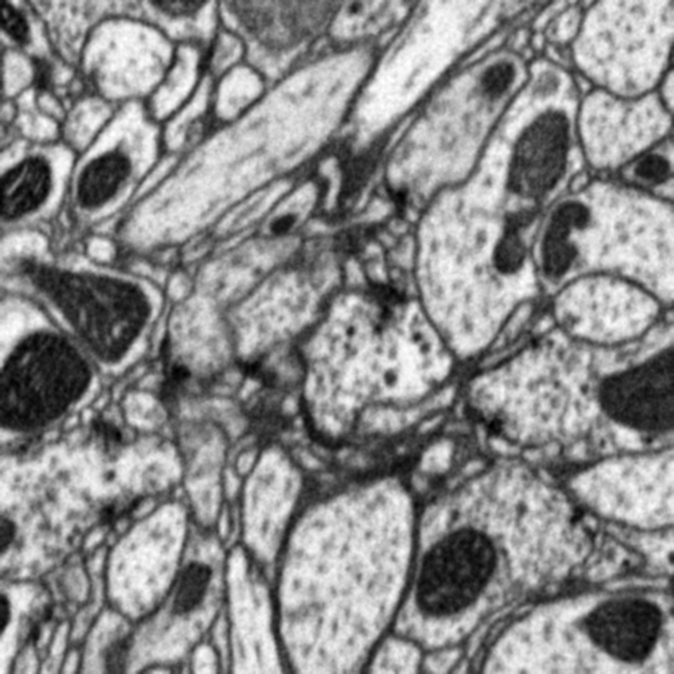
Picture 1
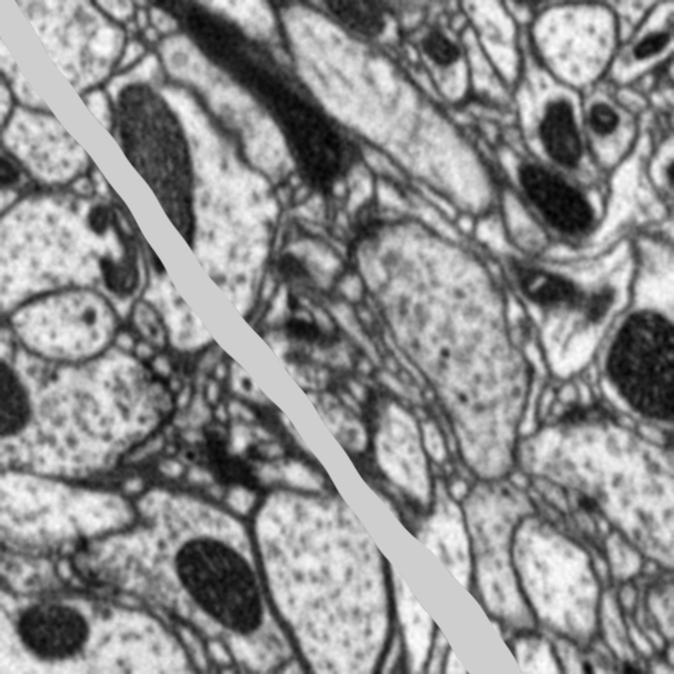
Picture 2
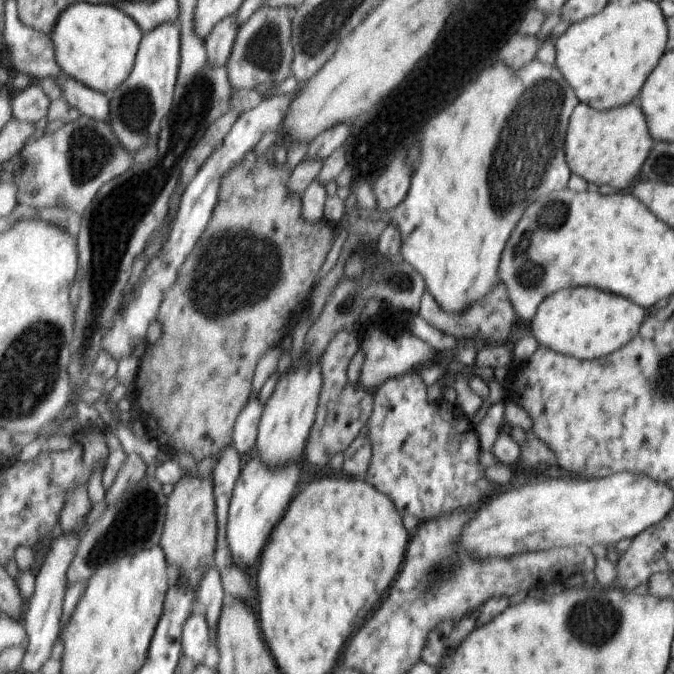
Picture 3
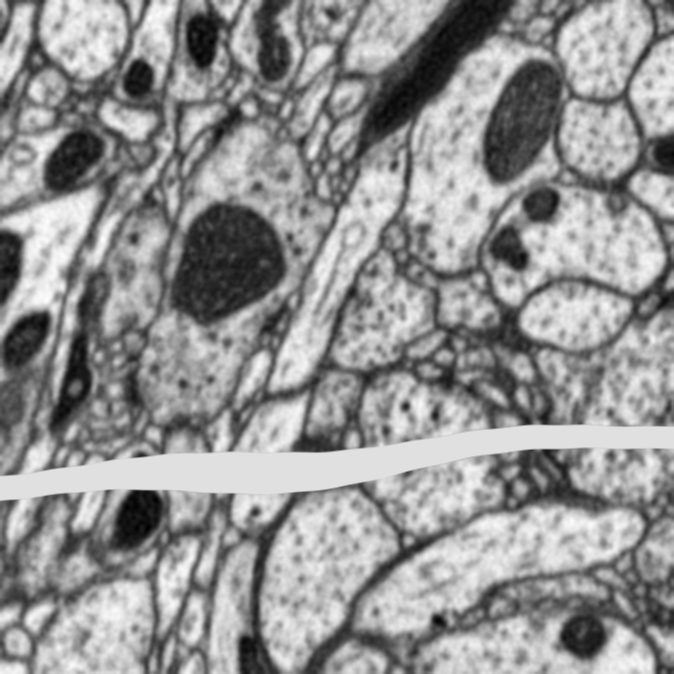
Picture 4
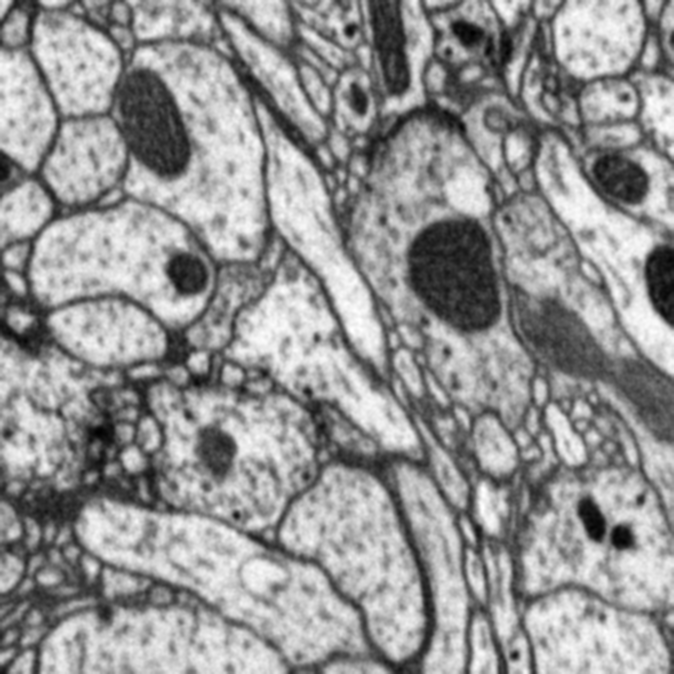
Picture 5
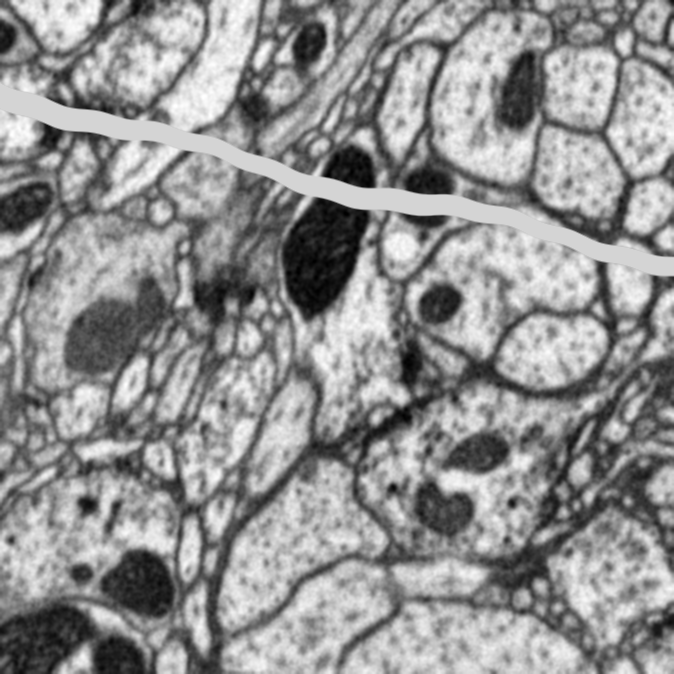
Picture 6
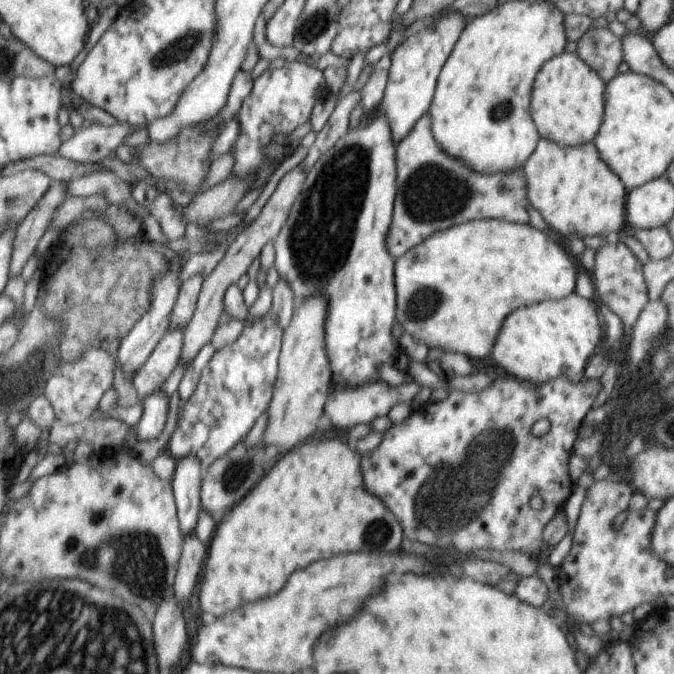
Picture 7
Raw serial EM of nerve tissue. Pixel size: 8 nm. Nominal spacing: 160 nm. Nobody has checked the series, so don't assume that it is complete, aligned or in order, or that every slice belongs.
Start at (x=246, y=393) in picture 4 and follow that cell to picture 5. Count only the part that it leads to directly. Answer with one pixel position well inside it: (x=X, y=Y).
(x=403, y=360)

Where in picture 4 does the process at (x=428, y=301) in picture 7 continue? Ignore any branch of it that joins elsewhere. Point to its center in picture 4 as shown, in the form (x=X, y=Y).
(x=551, y=232)

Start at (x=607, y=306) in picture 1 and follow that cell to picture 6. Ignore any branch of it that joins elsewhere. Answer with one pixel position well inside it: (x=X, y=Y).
(x=548, y=355)

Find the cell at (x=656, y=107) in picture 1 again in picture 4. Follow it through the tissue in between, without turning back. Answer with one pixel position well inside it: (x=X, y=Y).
(x=599, y=141)

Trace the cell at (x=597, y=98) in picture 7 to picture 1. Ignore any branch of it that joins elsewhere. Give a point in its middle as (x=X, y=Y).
(x=625, y=41)

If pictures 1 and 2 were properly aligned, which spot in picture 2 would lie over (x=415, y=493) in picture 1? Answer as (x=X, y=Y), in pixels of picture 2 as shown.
(x=247, y=501)

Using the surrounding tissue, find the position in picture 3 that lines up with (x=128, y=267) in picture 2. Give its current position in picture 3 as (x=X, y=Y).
(x=534, y=259)

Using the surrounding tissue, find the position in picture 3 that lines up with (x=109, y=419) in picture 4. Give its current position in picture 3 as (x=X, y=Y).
(x=110, y=435)

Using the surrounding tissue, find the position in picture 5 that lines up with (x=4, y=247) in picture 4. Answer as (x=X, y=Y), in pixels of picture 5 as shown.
(x=668, y=261)

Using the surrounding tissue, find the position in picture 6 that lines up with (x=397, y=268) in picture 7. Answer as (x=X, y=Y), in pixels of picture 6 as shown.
(x=395, y=277)

